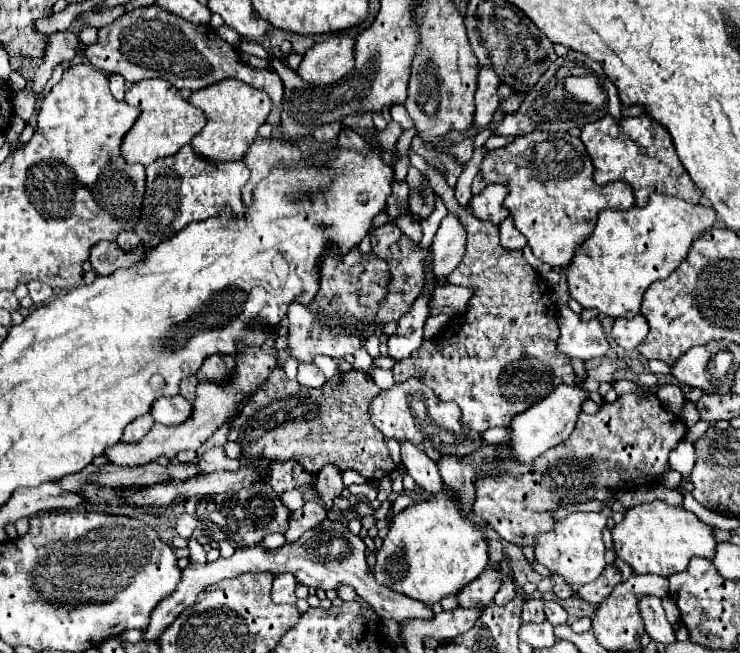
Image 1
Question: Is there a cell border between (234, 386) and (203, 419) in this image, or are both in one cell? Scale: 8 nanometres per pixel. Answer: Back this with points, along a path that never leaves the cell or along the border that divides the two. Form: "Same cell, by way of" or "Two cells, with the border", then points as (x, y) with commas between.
Same cell, by way of (219, 399)

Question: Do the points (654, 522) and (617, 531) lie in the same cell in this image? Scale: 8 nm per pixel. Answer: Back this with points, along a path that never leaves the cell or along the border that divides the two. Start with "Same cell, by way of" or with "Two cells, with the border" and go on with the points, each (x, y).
Same cell, by way of (635, 529)

